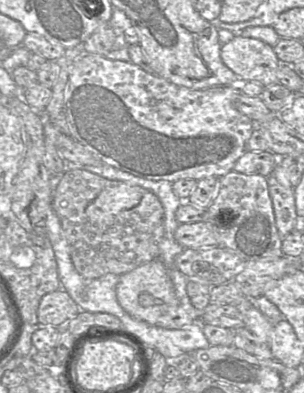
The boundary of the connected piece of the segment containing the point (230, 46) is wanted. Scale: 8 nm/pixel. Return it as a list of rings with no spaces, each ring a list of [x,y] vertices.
[[[236,34],[221,46],[223,63],[240,81],[253,81],[268,86],[279,84],[277,70],[280,62],[273,47],[254,38]]]

